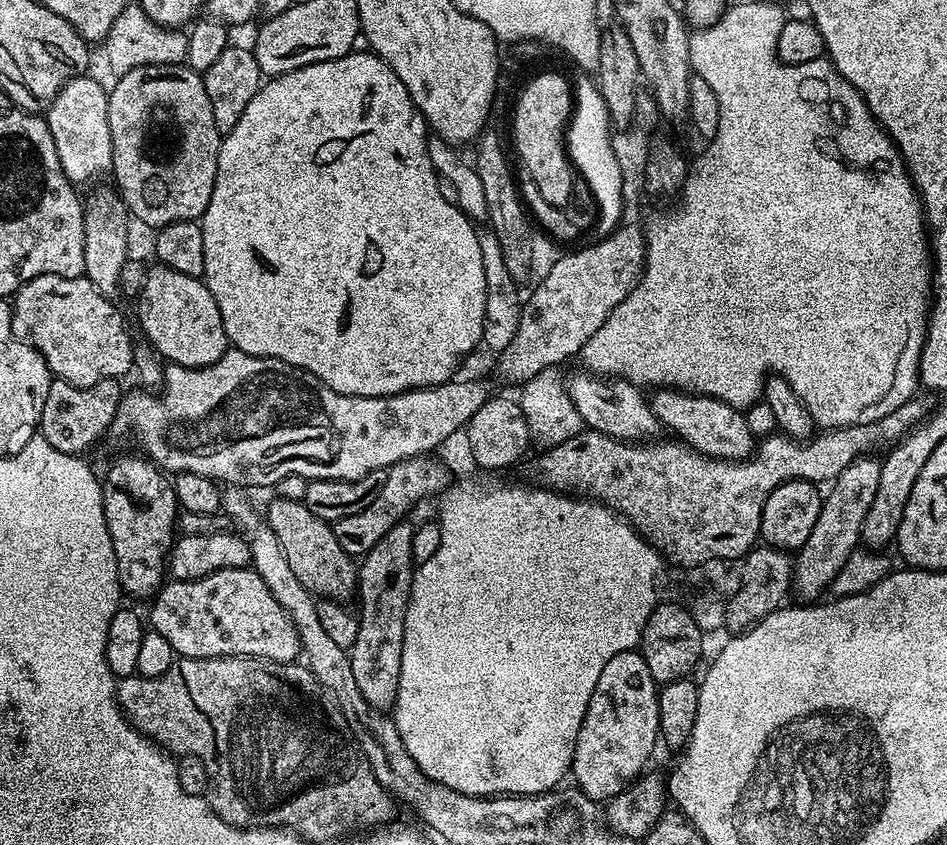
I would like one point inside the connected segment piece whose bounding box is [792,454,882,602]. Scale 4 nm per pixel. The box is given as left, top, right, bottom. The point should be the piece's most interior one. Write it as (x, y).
(840, 522)

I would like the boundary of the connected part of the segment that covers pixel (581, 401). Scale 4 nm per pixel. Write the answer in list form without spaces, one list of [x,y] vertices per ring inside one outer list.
[[[583,374],[584,376],[567,377],[566,391],[568,397],[574,402],[576,412],[581,418],[585,429],[601,432],[607,436],[613,436],[615,440],[626,440],[640,442],[645,438],[652,438],[657,435],[656,431],[661,431],[660,420],[654,414],[652,405],[647,395],[643,396],[641,389],[632,384],[629,380],[619,378],[605,378],[595,374]]]

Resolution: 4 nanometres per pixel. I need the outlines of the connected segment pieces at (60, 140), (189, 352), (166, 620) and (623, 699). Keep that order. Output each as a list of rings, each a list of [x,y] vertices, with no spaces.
[[[76,74],[73,80],[68,80],[59,85],[56,89],[56,97],[47,105],[48,112],[46,111],[46,119],[50,126],[50,134],[54,138],[54,150],[58,150],[58,162],[62,162],[62,170],[66,174],[66,178],[76,186],[82,186],[82,184],[88,184],[91,180],[96,180],[99,176],[108,176],[112,170],[112,139],[110,138],[110,122],[108,121],[108,93],[107,87],[103,88],[96,80],[91,80],[90,77],[84,76],[88,74]]]
[[[156,266],[144,280],[144,289],[140,292],[140,305],[136,312],[140,315],[143,339],[168,364],[205,368],[218,362],[218,358],[222,358],[222,354],[230,347],[218,302],[210,294],[203,279],[178,274],[173,268]]]
[[[251,566],[247,568],[223,568],[217,572],[211,572],[208,576],[202,577],[200,580],[172,580],[165,583],[155,593],[152,602],[151,631],[162,634],[162,638],[166,638],[166,642],[170,642],[170,646],[176,651],[177,657],[214,658],[215,656],[257,656],[260,660],[273,660],[279,664],[291,664],[301,655],[300,639],[298,638],[298,630],[294,630],[294,622],[290,622],[286,610],[282,610],[282,606],[278,606],[278,601],[274,598],[274,594],[270,594],[270,586],[266,586],[264,579]]]
[[[639,651],[623,652],[610,662],[606,662],[606,670],[598,678],[598,686],[594,686],[594,694],[590,698],[590,706],[582,718],[582,726],[578,734],[578,742],[574,746],[570,776],[575,787],[585,792],[590,799],[607,802],[612,797],[629,787],[647,769],[648,759],[652,756],[656,744],[660,740],[660,719],[658,718],[658,685],[652,679],[650,666],[646,666]]]

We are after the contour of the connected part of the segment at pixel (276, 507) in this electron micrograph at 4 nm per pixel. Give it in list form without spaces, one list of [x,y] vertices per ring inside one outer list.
[[[272,498],[266,508],[266,519],[270,530],[278,534],[278,542],[282,542],[282,550],[286,550],[286,558],[290,562],[290,570],[294,570],[298,582],[306,586],[306,590],[316,598],[327,598],[337,602],[347,601],[347,596],[357,591],[358,564],[353,557],[338,546],[338,538],[332,533],[332,524],[318,518],[301,501]]]

